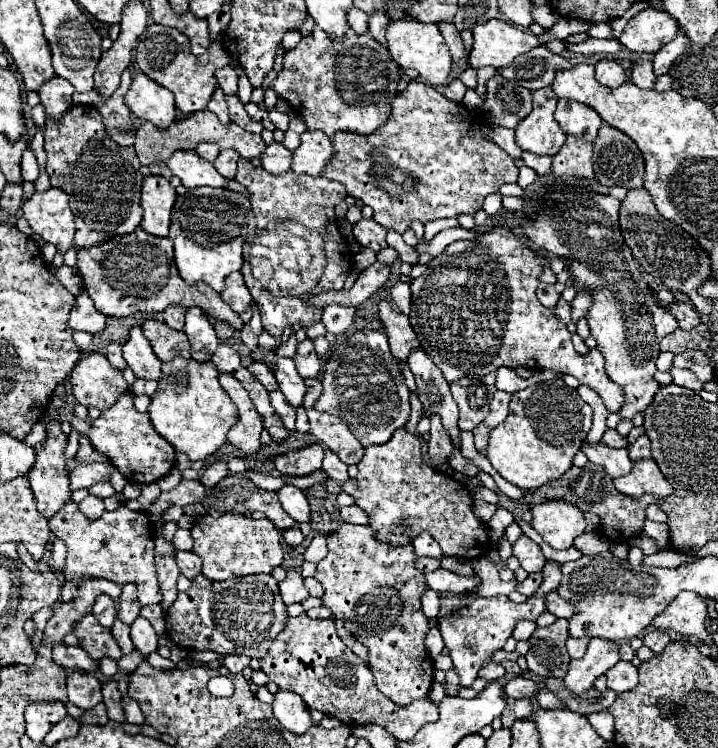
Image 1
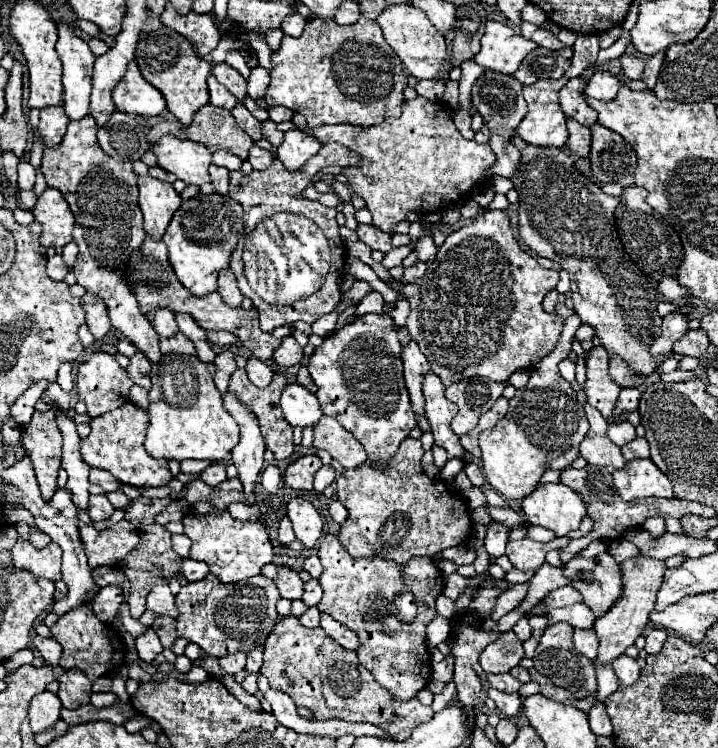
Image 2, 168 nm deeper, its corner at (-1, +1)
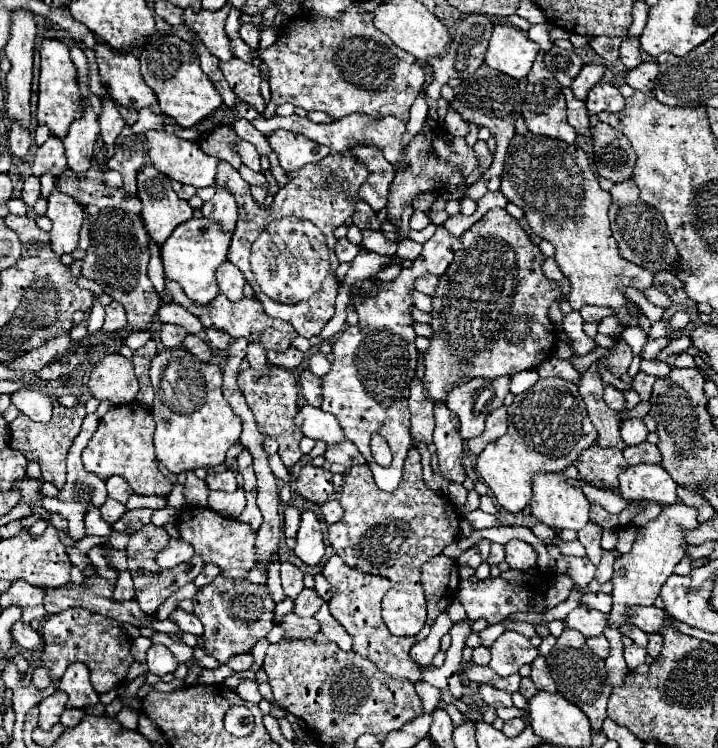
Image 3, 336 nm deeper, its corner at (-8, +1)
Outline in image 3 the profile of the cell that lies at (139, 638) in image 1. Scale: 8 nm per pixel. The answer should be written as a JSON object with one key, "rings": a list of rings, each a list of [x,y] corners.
{"rings":[[[151,645],[147,651],[147,667],[155,675],[167,675],[177,669],[177,659],[165,645]]]}

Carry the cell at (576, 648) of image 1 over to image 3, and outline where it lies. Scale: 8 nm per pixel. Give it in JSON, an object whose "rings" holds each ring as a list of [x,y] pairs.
{"rings":[[[601,635],[601,637],[593,637],[593,639],[587,639],[587,647],[593,651],[593,653],[597,653],[599,657],[607,657],[609,655],[609,641]]]}

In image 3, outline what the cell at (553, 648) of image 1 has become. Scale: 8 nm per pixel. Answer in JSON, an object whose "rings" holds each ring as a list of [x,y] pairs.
{"rings":[[[565,629],[561,637],[557,637],[557,643],[553,645],[551,653],[547,655],[547,667],[551,677],[557,683],[559,693],[569,699],[573,705],[577,705],[591,721],[591,727],[595,731],[601,729],[605,717],[607,717],[607,701],[611,695],[611,683],[607,677],[605,661],[587,647],[585,637],[575,629]]]}

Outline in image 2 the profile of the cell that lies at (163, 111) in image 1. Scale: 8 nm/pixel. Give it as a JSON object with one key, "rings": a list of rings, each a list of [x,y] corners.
{"rings":[[[136,61],[128,65],[126,75],[116,85],[112,97],[114,97],[116,109],[124,113],[160,117],[166,111],[166,101],[162,99],[162,93],[142,77]]]}

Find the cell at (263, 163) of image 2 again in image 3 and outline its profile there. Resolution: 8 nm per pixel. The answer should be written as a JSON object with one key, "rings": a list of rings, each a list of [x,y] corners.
{"rings":[[[235,141],[233,143],[233,149],[239,153],[241,161],[245,167],[249,167],[251,171],[261,171],[261,165],[259,165],[259,157],[257,157],[257,151],[253,149],[253,145],[249,145],[247,141]]]}

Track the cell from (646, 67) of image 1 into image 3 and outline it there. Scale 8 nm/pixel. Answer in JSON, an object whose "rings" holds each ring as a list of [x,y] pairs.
{"rings":[[[623,37],[623,43],[619,47],[619,59],[625,63],[627,69],[633,69],[641,63],[639,37]]]}

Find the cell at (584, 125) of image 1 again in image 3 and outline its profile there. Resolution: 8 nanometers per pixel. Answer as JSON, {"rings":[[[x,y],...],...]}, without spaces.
{"rings":[[[595,61],[593,63],[587,63],[581,69],[581,73],[575,77],[575,81],[571,83],[571,91],[575,93],[575,97],[581,99],[581,101],[585,101],[589,89],[601,81],[603,73],[605,73],[605,65],[595,63]]]}

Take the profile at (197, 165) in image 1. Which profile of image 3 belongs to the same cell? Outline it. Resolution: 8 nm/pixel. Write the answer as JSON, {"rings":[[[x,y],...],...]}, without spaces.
{"rings":[[[145,131],[145,139],[147,139],[147,155],[149,155],[149,159],[157,171],[161,171],[163,175],[167,175],[175,181],[193,185],[193,187],[213,185],[219,161],[217,161],[217,157],[203,153],[197,143],[179,139],[167,131]]]}

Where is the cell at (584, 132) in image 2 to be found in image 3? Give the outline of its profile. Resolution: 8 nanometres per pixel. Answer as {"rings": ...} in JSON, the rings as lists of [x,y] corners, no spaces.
{"rings":[[[567,87],[563,89],[563,95],[567,99],[567,117],[569,117],[569,125],[577,129],[577,133],[587,135],[589,133],[589,113],[585,109],[585,103],[579,101],[573,91]]]}

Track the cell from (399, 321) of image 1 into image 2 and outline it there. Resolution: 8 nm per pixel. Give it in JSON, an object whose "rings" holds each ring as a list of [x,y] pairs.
{"rings":[[[408,341],[402,347],[402,365],[404,365],[404,381],[406,381],[406,387],[410,393],[412,409],[414,409],[414,413],[424,413],[422,373],[428,373],[430,365],[414,341]]]}

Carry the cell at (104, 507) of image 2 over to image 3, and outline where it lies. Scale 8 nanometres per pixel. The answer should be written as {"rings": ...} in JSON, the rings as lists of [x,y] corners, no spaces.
{"rings":[[[107,499],[107,503],[101,507],[101,517],[109,523],[109,525],[113,525],[123,513],[127,511],[127,507],[123,505],[123,503],[119,503],[119,501],[115,501],[115,499]]]}

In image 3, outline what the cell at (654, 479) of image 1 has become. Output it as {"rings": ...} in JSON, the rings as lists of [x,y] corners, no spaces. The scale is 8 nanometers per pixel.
{"rings":[[[635,465],[619,475],[619,491],[627,501],[649,499],[661,505],[675,503],[677,483],[661,465]]]}

